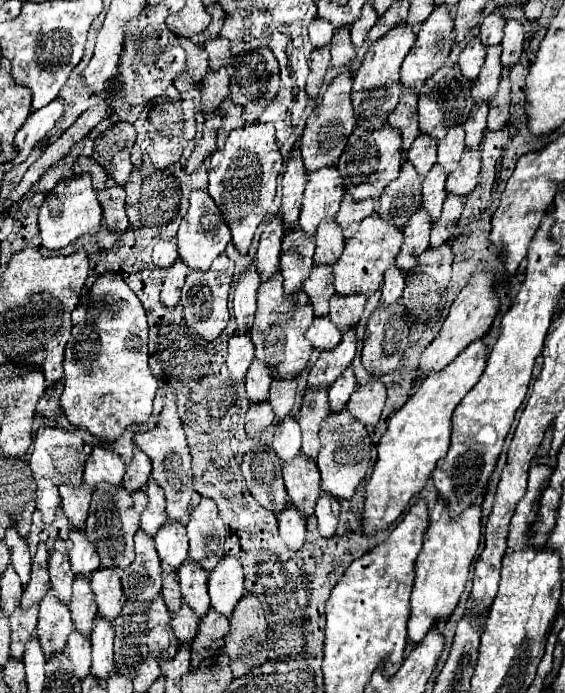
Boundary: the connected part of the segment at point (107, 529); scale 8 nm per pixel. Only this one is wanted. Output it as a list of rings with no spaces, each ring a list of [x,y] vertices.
[[[96,486],[92,492],[86,536],[100,556],[100,564],[112,570],[126,570],[134,560],[134,534],[140,528],[140,516],[146,510],[146,494],[126,494],[124,486]]]

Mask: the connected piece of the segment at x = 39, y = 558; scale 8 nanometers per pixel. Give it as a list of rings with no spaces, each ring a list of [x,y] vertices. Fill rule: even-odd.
[[[40,542],[38,552],[32,558],[32,578],[26,584],[22,594],[22,604],[20,604],[22,610],[28,610],[32,604],[38,604],[48,594],[50,580],[48,580],[46,566],[48,566],[48,550],[46,550],[46,544]]]

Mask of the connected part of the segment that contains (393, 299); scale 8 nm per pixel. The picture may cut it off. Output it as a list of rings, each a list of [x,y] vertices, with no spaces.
[[[390,266],[384,274],[384,284],[382,284],[382,306],[392,306],[400,300],[404,290],[404,274],[396,268]]]

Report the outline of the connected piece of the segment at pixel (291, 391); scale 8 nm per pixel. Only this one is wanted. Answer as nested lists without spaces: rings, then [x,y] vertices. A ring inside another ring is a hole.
[[[272,382],[268,402],[276,414],[276,418],[284,418],[294,408],[294,394],[296,394],[296,382]]]

